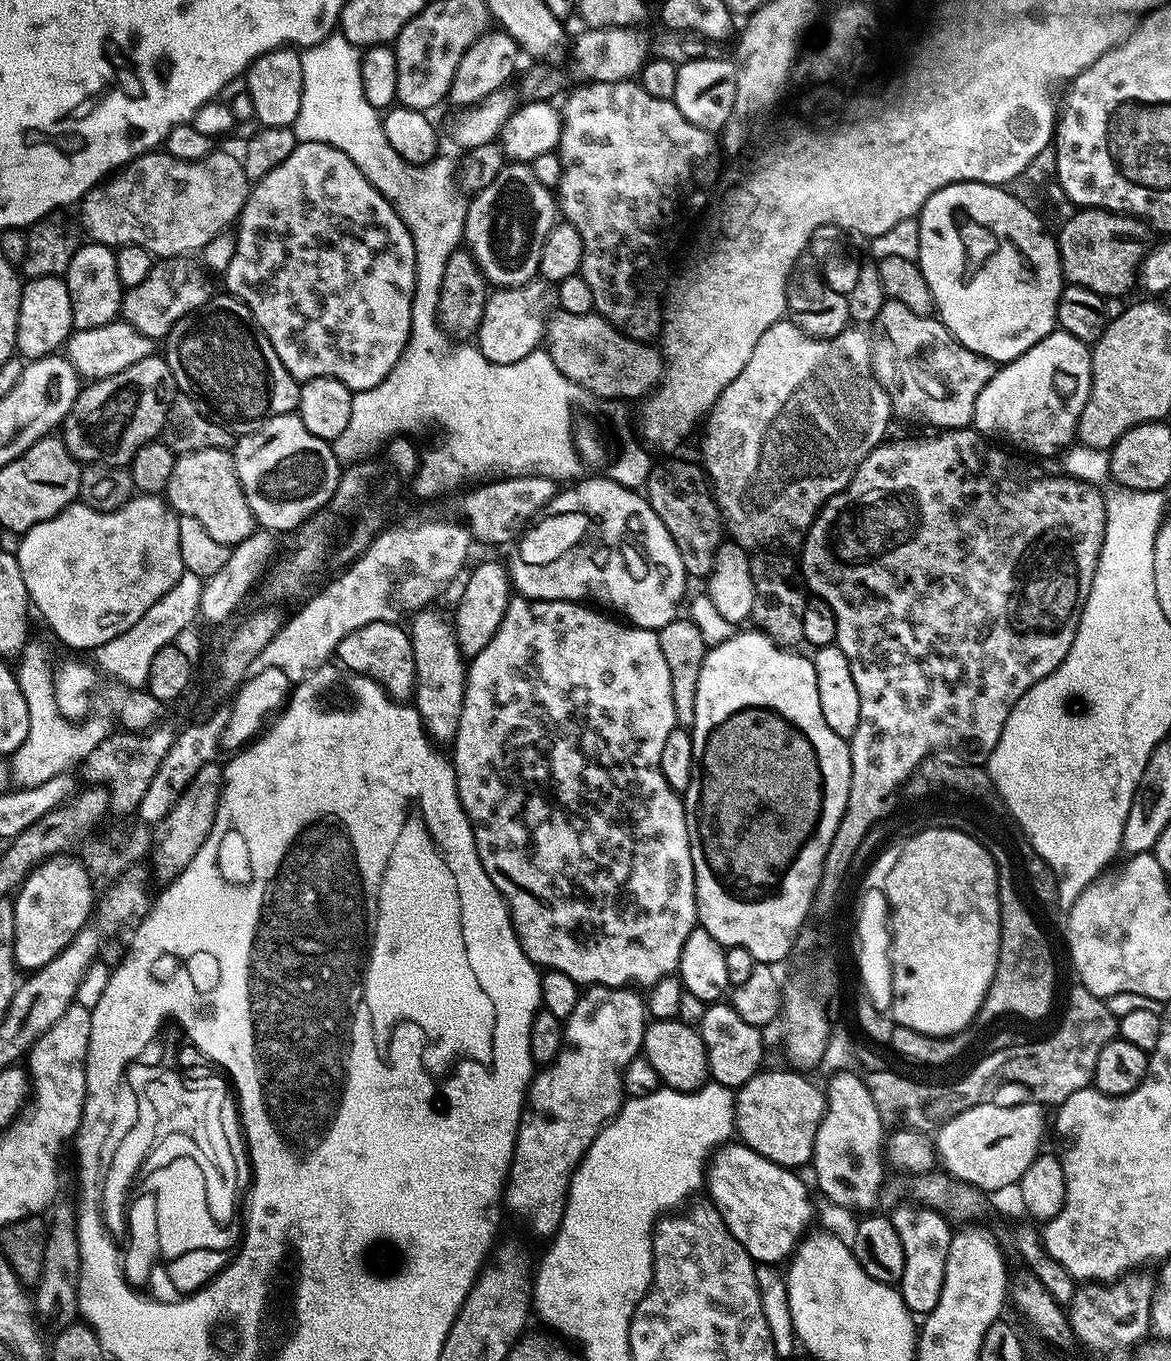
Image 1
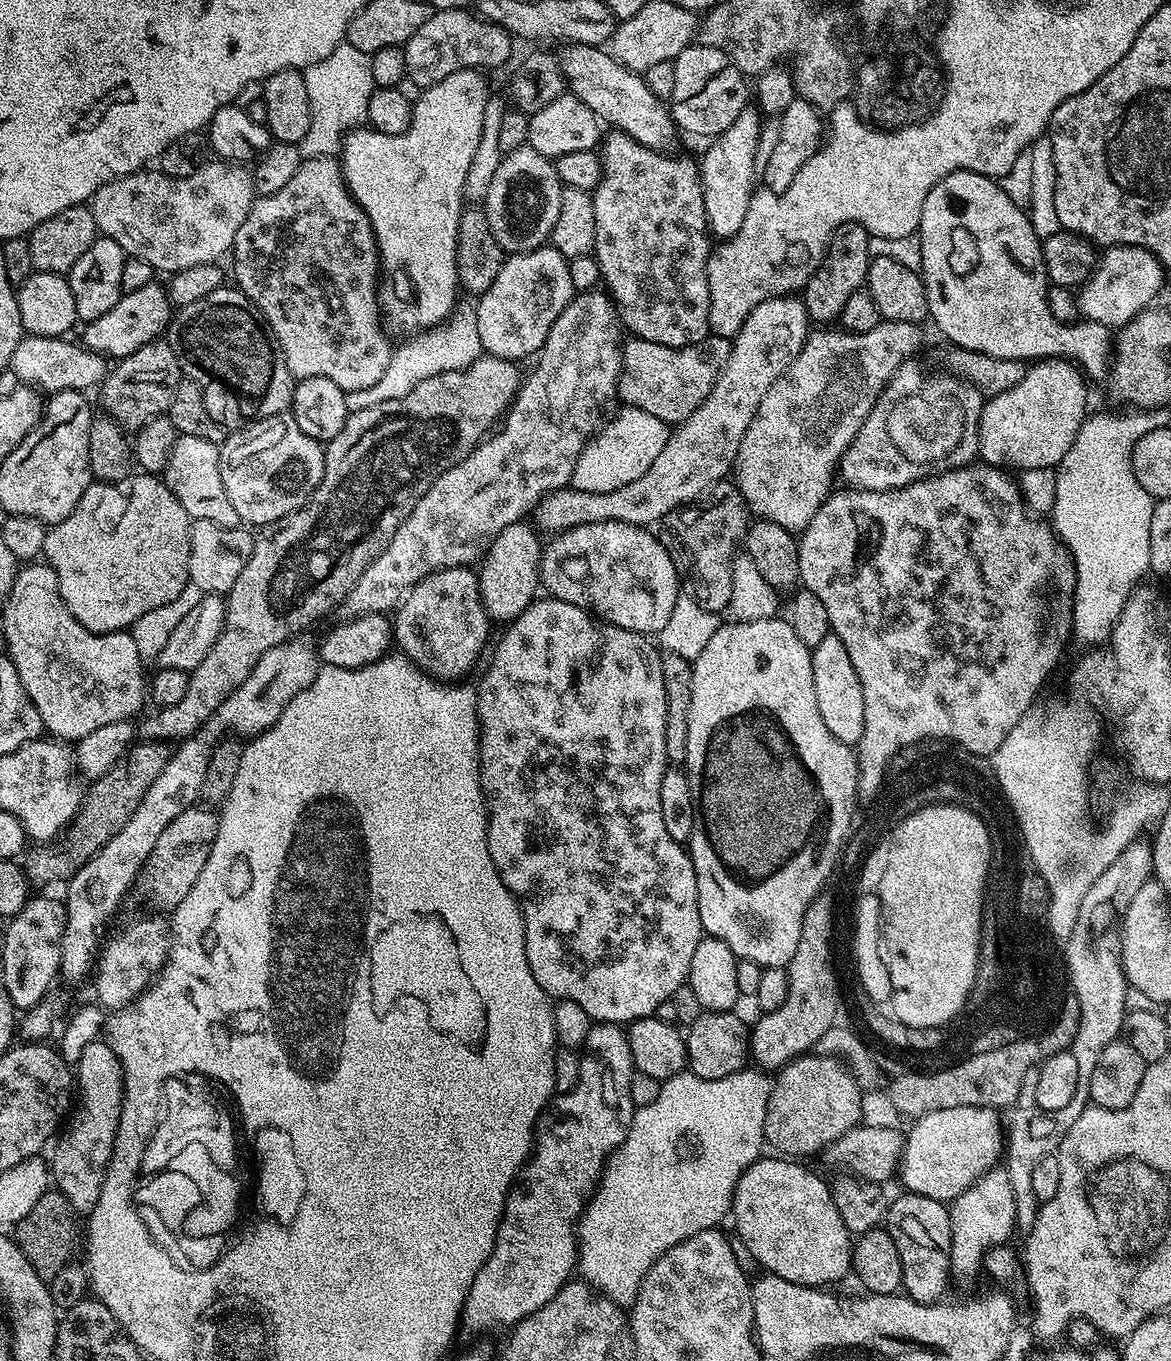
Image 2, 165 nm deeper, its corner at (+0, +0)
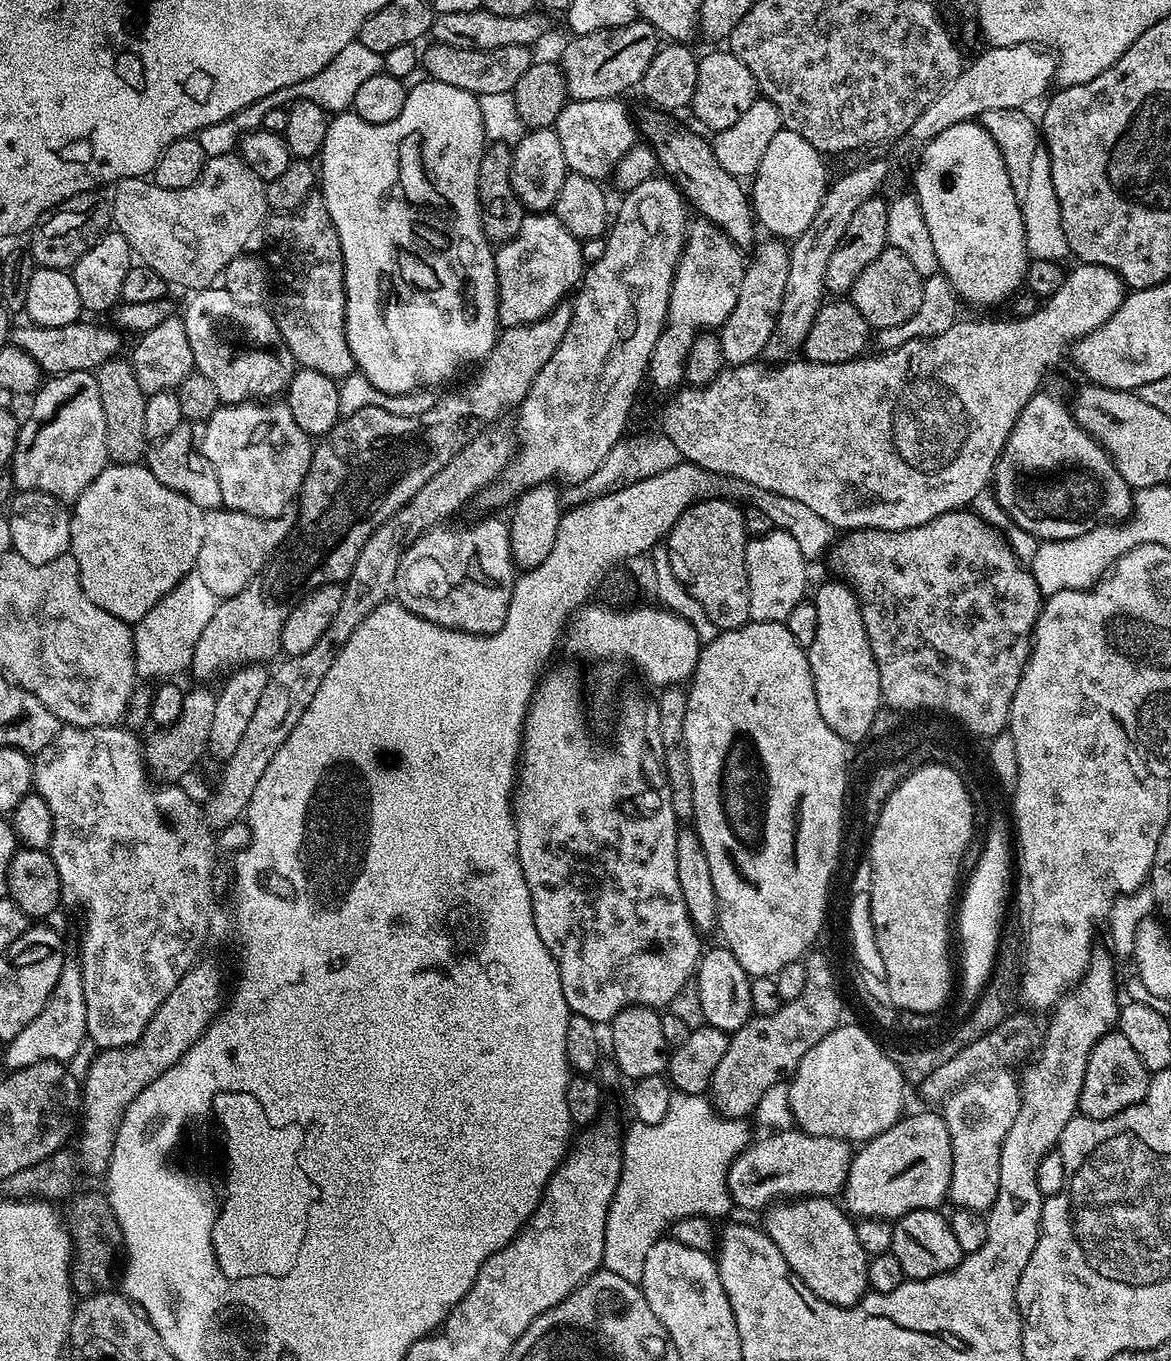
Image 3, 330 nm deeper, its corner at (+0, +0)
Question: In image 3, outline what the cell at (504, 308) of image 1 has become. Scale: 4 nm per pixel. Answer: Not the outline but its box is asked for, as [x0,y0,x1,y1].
[495,211,586,328]

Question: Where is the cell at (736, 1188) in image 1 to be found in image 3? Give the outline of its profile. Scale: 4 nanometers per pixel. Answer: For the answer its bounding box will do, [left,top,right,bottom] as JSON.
[762,1196,870,1308]

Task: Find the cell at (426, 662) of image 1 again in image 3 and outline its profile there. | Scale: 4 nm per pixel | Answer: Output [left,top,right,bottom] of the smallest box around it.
[395,514,518,636]

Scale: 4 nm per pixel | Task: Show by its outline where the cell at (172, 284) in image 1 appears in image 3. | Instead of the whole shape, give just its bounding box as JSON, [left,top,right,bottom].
[10,322,121,374]

